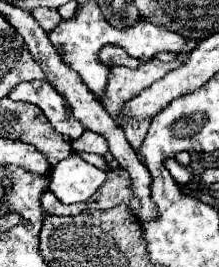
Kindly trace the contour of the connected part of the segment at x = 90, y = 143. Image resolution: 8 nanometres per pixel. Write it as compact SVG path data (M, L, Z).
M85 131L79 139L75 139L71 143L73 151L75 153L81 153L81 151L87 151L87 153L97 153L97 155L107 155L109 153L109 147L107 147L107 141L103 141L101 135L93 133L93 131Z

